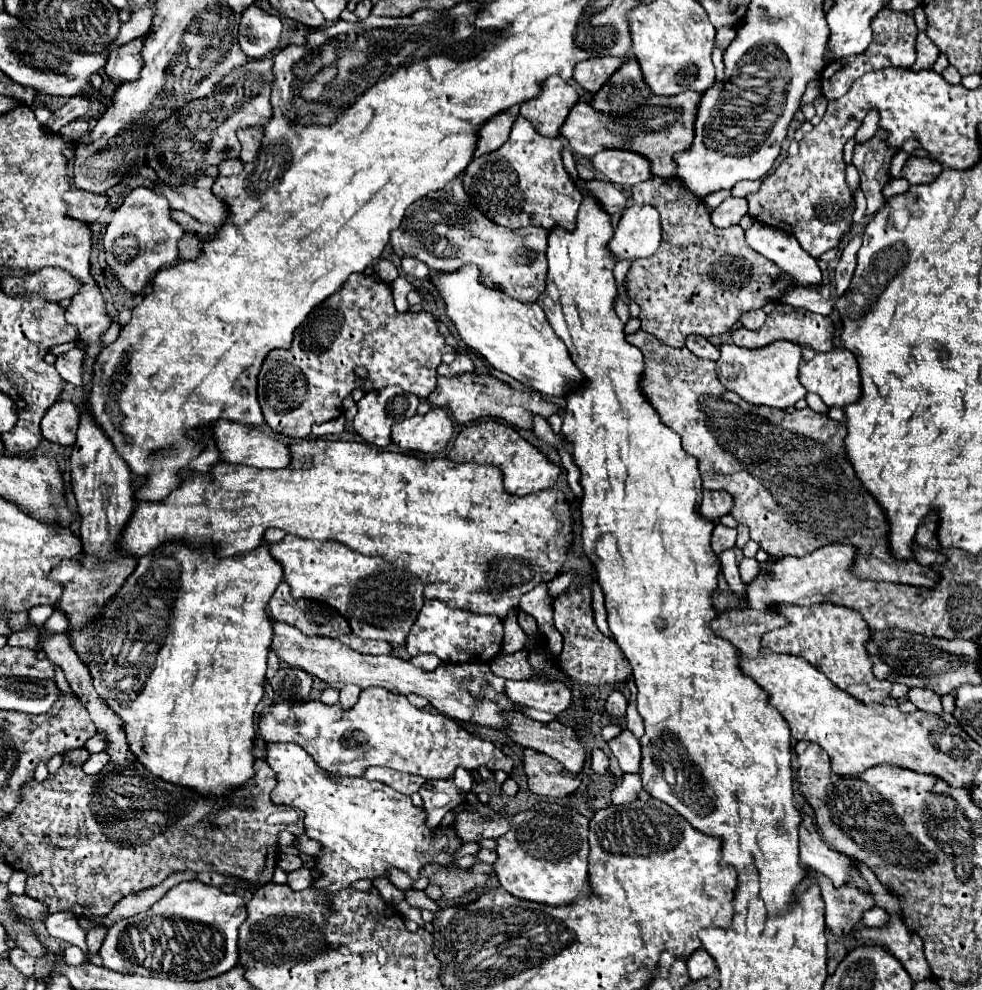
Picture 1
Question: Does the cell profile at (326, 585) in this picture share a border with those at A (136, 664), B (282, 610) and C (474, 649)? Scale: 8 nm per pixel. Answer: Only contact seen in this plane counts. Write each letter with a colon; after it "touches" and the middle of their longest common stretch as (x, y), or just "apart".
A: touches (274, 557)
B: touches (338, 612)
C: touches (413, 623)

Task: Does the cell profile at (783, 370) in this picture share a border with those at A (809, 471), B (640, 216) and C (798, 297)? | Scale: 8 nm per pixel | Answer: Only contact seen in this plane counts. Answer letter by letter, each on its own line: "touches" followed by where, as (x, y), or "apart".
A: touches (740, 396)
B: apart
C: apart

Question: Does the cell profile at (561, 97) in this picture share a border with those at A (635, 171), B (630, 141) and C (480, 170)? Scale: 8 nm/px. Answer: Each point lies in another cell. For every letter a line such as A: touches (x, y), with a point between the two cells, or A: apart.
A: apart
B: touches (566, 118)
C: touches (536, 128)

